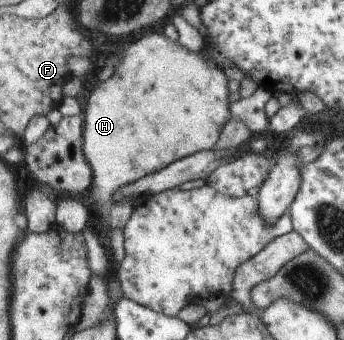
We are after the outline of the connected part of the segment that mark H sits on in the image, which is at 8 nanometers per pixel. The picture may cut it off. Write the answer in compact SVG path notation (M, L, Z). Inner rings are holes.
M164 31L161 33L153 32L140 37L138 40L130 43L129 46L123 48L119 61L115 66L115 70L111 77L105 82L99 82L88 95L87 107L85 107L84 117L84 133L83 133L83 149L86 158L89 160L93 170L93 185L89 190L92 197L99 198L99 203L95 201L95 208L97 209L94 215L97 218L98 230L102 232L111 231L110 218L115 204L115 193L119 193L119 189L125 185L131 185L139 179L145 179L148 175L161 172L163 169L169 167L179 160L202 153L203 151L212 151L219 143L223 129L226 128L231 121L231 101L229 101L229 79L223 72L223 67L217 67L215 63L211 63L204 52L188 51L179 45L178 41L173 41L165 35Z

